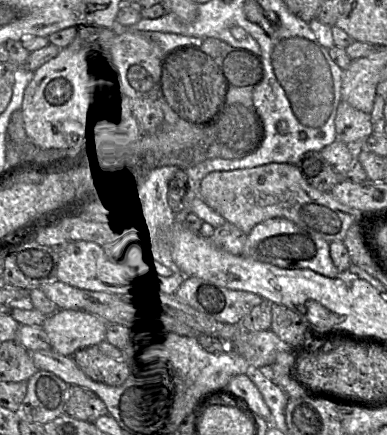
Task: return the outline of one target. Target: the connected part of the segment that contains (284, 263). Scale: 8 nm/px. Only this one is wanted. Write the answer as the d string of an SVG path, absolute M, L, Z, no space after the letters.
M273 218L256 225L247 234L241 255L280 269L308 269L328 278L339 276L330 258L330 243L284 218Z

